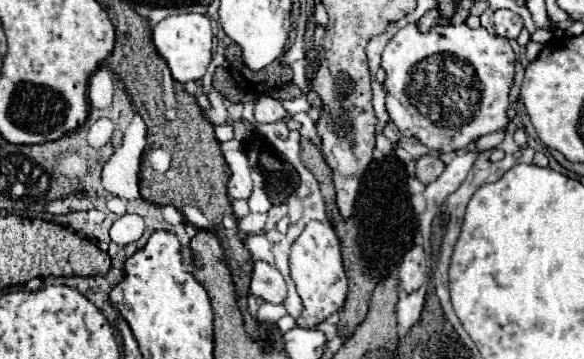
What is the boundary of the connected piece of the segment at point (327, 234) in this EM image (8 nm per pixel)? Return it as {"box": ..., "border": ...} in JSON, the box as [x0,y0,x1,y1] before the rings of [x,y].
{"box":[290,221,348,329],"border":[[[310,221],[302,235],[292,243],[290,249],[290,275],[296,283],[298,295],[302,299],[302,313],[296,319],[298,327],[312,329],[318,323],[326,321],[332,313],[342,309],[348,289],[348,279],[342,267],[342,255],[340,255],[340,239],[336,237],[334,227],[330,221]]]}

